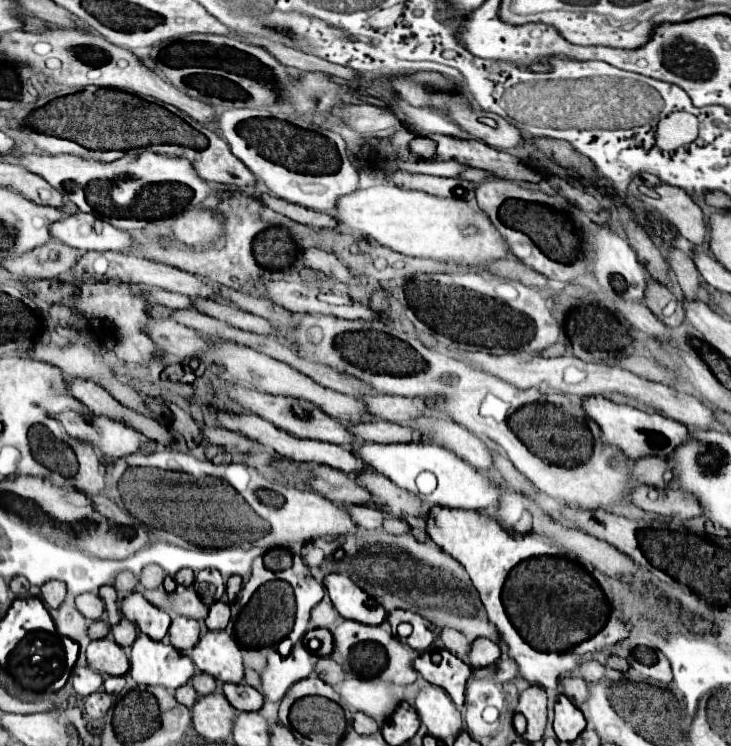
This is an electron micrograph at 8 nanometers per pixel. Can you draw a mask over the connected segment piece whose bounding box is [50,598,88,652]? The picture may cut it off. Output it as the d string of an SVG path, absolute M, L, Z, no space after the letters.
M74 598L72 602L64 600L64 606L60 606L60 610L50 610L52 620L56 622L56 630L60 630L60 634L72 638L74 642L78 642L82 648L80 652L84 652L84 646L88 644L88 620L84 616L80 616L80 612L74 606Z

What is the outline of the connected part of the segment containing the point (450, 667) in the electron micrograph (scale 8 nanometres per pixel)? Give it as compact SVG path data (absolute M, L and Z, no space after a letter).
M426 650L414 660L414 668L434 686L440 686L460 706L464 702L464 686L470 676L470 666L458 656L442 650Z

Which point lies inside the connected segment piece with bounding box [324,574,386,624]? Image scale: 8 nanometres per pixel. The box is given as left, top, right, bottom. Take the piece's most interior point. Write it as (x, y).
(350, 601)

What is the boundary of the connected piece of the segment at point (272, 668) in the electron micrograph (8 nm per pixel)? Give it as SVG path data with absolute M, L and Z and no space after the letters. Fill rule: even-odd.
M296 642L288 656L280 656L276 650L272 650L262 672L260 692L264 700L280 702L292 684L312 674L312 668L314 668L312 652L302 642Z

